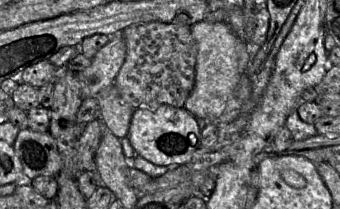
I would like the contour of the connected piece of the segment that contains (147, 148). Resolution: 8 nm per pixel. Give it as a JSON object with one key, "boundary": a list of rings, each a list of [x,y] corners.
{"boundary":[[[167,104],[157,108],[135,109],[127,135],[136,155],[159,166],[177,167],[187,164],[202,146],[200,120],[185,107]]]}

